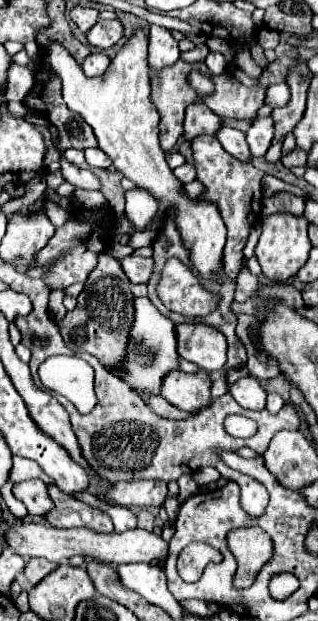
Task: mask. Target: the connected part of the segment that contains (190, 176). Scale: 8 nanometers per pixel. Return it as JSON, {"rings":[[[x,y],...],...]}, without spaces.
{"rings":[[[183,164],[183,166],[175,168],[175,170],[173,170],[173,174],[175,174],[183,184],[187,184],[187,182],[195,180],[195,168],[193,168],[193,164]]]}

